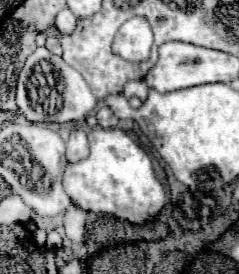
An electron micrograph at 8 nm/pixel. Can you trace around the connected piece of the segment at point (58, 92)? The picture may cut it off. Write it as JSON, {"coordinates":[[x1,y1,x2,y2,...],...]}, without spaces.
{"coordinates":[[38,47,24,63,18,75,16,103,20,113,28,121,80,121,96,107,96,97,92,95,84,77,72,69,62,57,52,55,46,47]]}

